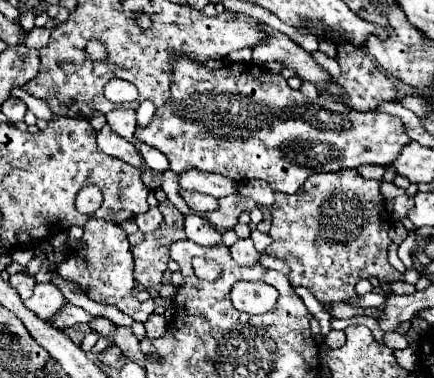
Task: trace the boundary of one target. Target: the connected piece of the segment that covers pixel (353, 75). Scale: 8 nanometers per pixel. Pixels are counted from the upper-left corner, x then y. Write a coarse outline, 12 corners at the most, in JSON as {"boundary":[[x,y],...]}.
{"boundary":[[338,49],[334,83],[348,107],[374,111],[396,87],[366,53]]}

